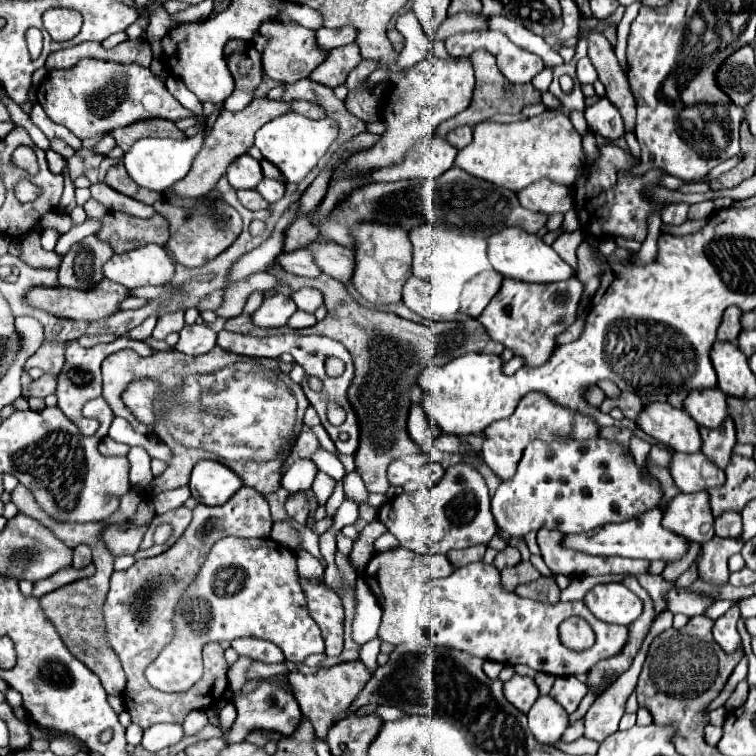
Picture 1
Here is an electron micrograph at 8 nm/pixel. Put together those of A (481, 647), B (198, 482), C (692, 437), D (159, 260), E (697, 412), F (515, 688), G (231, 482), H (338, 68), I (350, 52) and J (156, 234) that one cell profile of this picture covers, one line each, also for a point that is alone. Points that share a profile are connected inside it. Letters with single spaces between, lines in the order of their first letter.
A
B G
C
D
E
F
H I
J

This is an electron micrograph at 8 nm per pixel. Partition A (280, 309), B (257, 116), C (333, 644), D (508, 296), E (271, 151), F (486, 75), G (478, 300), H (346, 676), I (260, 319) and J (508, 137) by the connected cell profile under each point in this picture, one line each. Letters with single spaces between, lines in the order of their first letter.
A I
B
C
D
E
F
G
H
J

